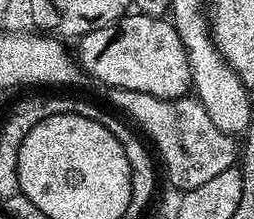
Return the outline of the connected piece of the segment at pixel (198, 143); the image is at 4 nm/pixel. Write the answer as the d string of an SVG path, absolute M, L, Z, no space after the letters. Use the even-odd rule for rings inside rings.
M111 89L109 95L116 110L124 109L128 113L126 116L140 130L143 128L147 132L146 140L153 149L155 144L156 154L159 152L163 156L163 169L167 172L172 187L179 189L178 191L201 187L201 183L221 175L221 171L236 164L236 138L225 131L217 131L213 119L209 119L209 111L205 111L205 107L194 96L154 97L128 89Z

